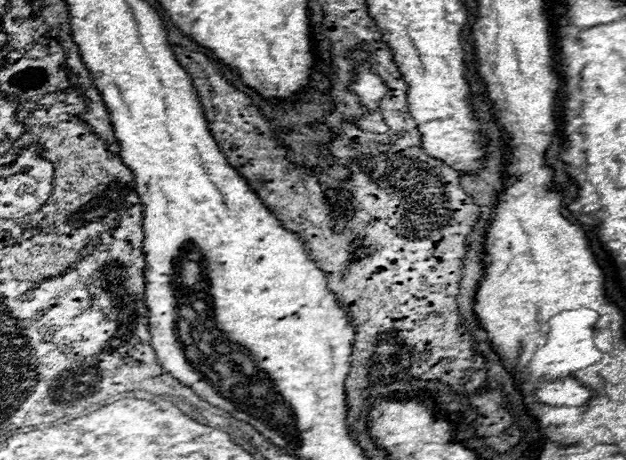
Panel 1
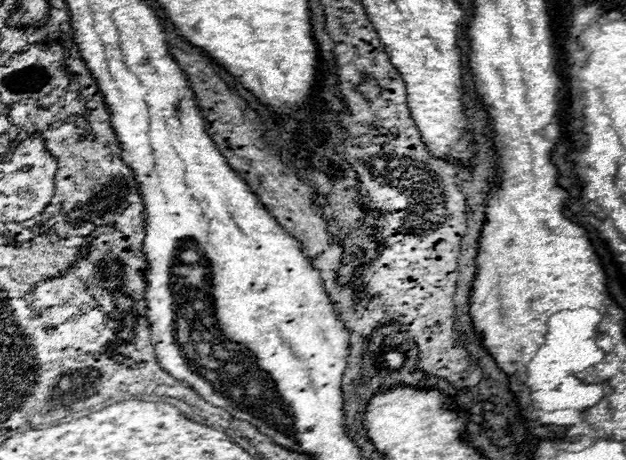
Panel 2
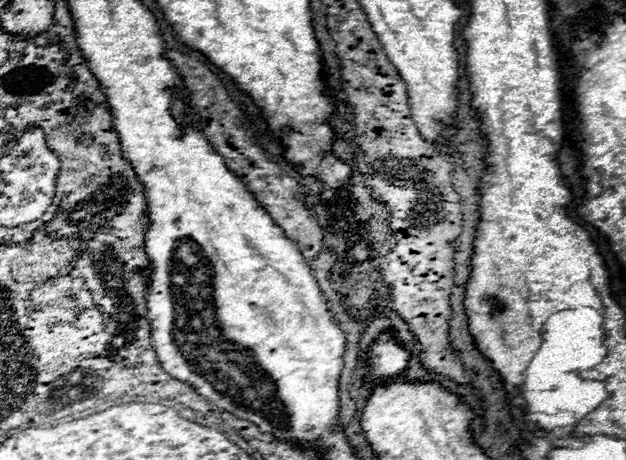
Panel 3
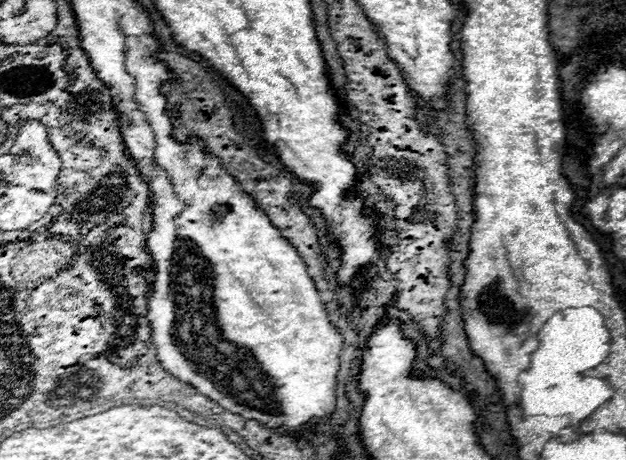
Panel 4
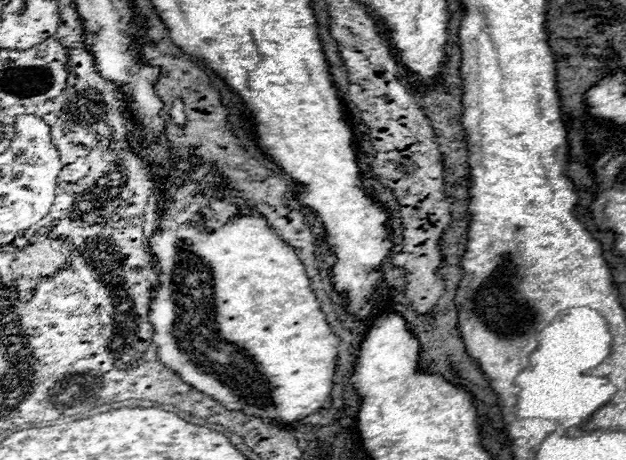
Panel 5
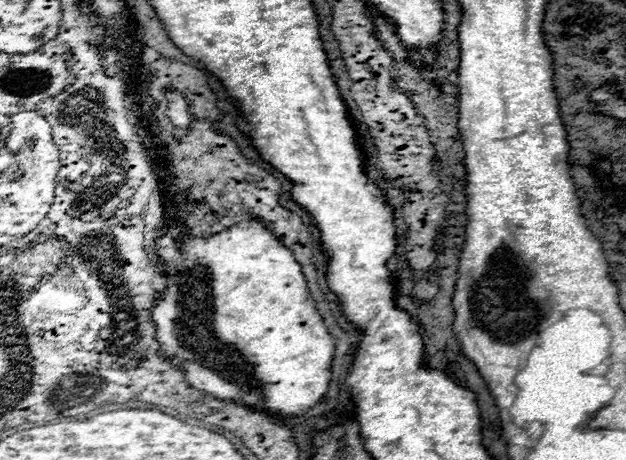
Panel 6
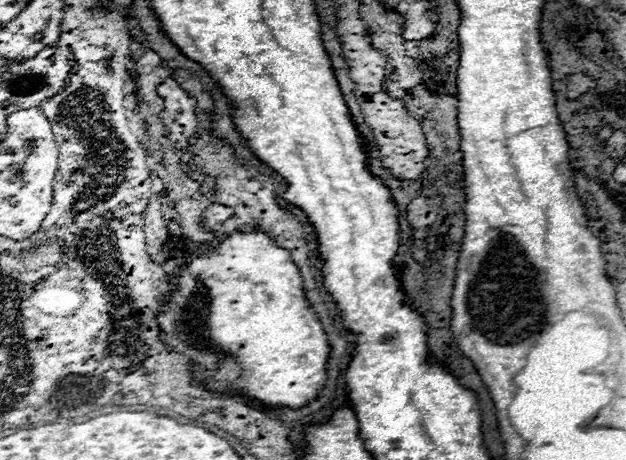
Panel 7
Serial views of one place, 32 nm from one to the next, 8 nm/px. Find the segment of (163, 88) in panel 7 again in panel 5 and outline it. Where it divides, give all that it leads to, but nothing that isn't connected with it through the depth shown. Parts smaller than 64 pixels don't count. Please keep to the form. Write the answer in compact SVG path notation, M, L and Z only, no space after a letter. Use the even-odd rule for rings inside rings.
M176 98L172 104L170 104L170 110L168 110L168 116L174 120L174 124L178 126L184 126L186 124L186 114L184 114L184 102L180 98Z

